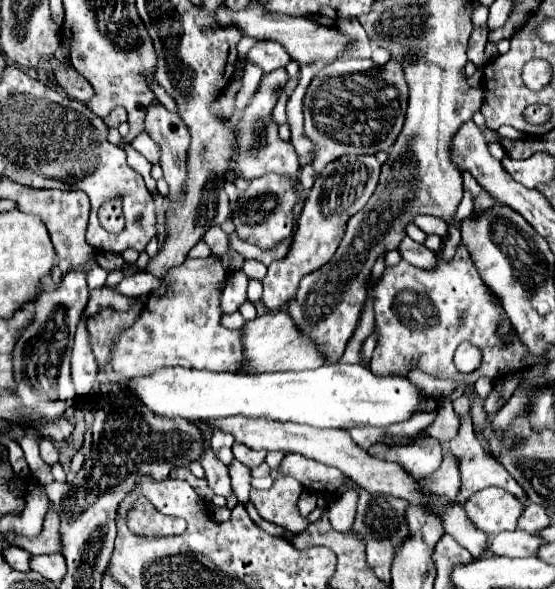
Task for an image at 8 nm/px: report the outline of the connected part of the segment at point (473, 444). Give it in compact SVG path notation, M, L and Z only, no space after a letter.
M459 396L457 400L453 400L453 408L463 416L461 420L461 430L457 434L457 438L451 440L451 452L457 456L459 460L459 470L461 470L461 492L457 496L459 502L465 502L473 492L477 490L483 490L483 488L489 488L489 486L497 486L497 488L503 488L507 492L511 492L515 498L519 498L519 502L523 506L527 506L527 496L523 492L523 488L515 482L515 478L503 468L503 464L499 464L499 460L495 460L493 456L487 456L479 444L479 440L475 438L473 434L473 424L471 424L471 418L467 416L467 410L469 410L469 398L467 396Z

